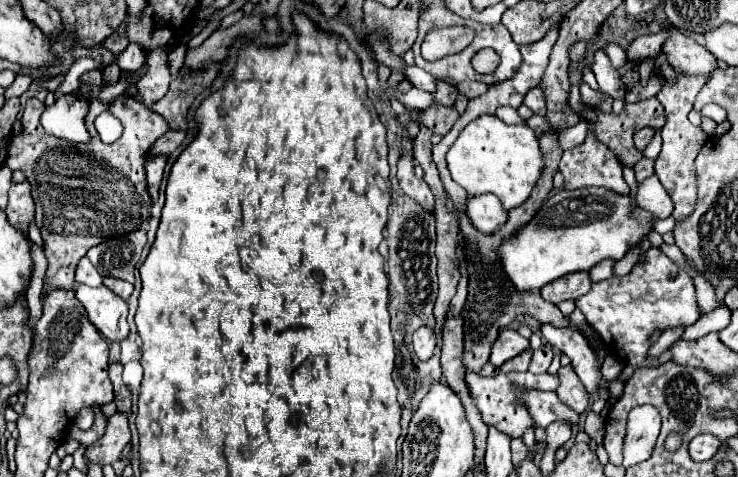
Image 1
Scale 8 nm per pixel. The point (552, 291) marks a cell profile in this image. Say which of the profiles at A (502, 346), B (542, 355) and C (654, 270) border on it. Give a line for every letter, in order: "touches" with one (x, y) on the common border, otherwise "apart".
A: apart
B: apart
C: touches (585, 293)

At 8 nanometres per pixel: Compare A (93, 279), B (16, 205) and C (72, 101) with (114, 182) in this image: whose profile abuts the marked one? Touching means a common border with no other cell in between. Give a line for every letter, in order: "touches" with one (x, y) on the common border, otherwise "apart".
A: touches (75, 269)
B: touches (30, 192)
C: touches (64, 139)

